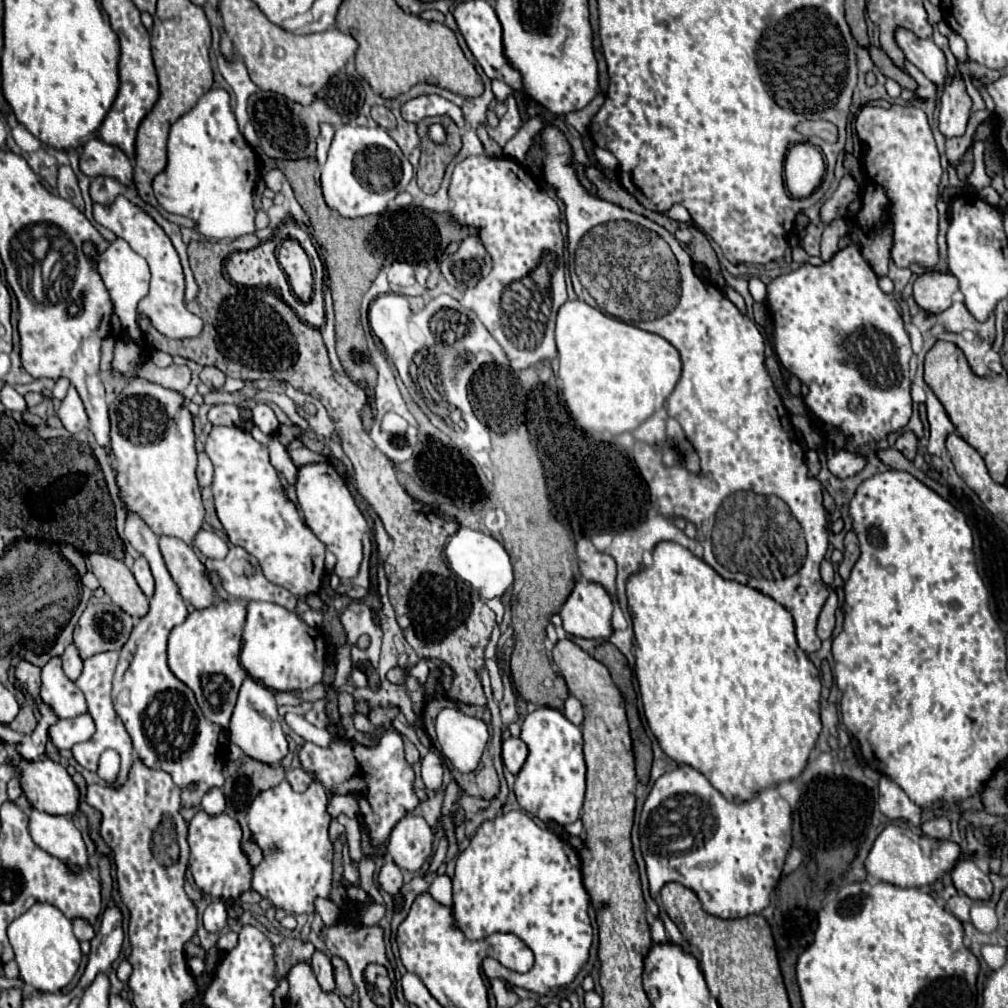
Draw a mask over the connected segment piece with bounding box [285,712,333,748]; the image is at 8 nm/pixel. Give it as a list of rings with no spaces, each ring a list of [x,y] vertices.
[[[289,712],[289,714],[285,716],[285,722],[287,722],[287,724],[291,726],[291,730],[297,732],[303,740],[313,742],[313,744],[317,744],[317,746],[321,746],[321,748],[329,748],[331,742],[333,742],[333,736],[331,736],[327,730],[315,728],[313,724],[309,724],[309,722],[307,722],[303,716],[299,716],[299,714]]]

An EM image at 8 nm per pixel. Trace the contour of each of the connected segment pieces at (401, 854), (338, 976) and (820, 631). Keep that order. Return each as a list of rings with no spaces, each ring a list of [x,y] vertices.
[[[407,814],[401,818],[389,834],[387,854],[401,870],[419,870],[433,848],[433,830],[421,818]]]
[[[333,956],[331,962],[333,962],[333,970],[335,970],[335,988],[343,996],[351,996],[355,992],[355,986],[353,986],[353,980],[351,980],[351,974],[349,974],[349,968],[347,968],[347,962],[343,962],[337,956]]]
[[[831,590],[831,594],[819,614],[819,622],[817,622],[817,636],[821,640],[831,638],[831,632],[835,628],[835,610],[837,610],[837,592]]]

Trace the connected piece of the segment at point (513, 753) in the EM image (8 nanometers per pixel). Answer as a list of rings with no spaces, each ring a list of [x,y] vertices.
[[[521,738],[503,740],[503,764],[511,774],[517,774],[523,768],[527,754],[529,750]]]

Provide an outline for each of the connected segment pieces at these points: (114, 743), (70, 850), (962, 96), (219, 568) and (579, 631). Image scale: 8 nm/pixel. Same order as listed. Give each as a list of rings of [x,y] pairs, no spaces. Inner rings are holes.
[[[109,650],[109,652],[99,652],[99,654],[95,654],[95,656],[91,656],[83,662],[83,672],[75,680],[75,686],[85,694],[87,708],[89,708],[89,714],[93,716],[93,720],[95,720],[97,730],[87,742],[75,744],[71,752],[73,752],[73,758],[83,768],[95,772],[101,752],[107,750],[107,748],[113,748],[121,756],[121,784],[123,784],[127,780],[127,774],[129,774],[129,768],[131,768],[131,762],[133,762],[133,744],[131,744],[131,736],[127,734],[127,730],[125,730],[125,726],[123,726],[121,718],[117,716],[113,702],[111,702],[111,682],[113,682],[113,672],[115,672],[117,660],[119,660],[119,652]]]
[[[31,808],[29,832],[33,842],[45,852],[65,860],[67,864],[89,868],[81,832],[75,828],[75,824],[67,816],[53,816],[53,814]]]
[[[957,72],[945,86],[941,96],[941,108],[939,108],[939,130],[943,136],[961,136],[965,132],[967,120],[971,114],[971,98],[965,90],[965,80]]]
[[[231,546],[229,552],[227,552],[227,556],[221,558],[221,560],[207,558],[205,566],[207,566],[209,572],[217,572],[219,578],[221,578],[223,588],[225,588],[231,596],[235,596],[235,598],[239,598],[239,600],[245,600],[245,602],[247,602],[247,600],[273,602],[273,604],[279,604],[279,606],[283,606],[283,608],[287,608],[287,610],[295,610],[295,608],[297,608],[297,598],[295,598],[289,590],[285,590],[285,588],[275,586],[273,582],[269,582],[269,580],[263,576],[263,570],[261,570],[259,562],[257,562],[251,554],[247,554],[241,546]]]
[[[579,580],[561,608],[563,628],[571,636],[579,638],[609,638],[613,600],[609,592],[597,584]]]

